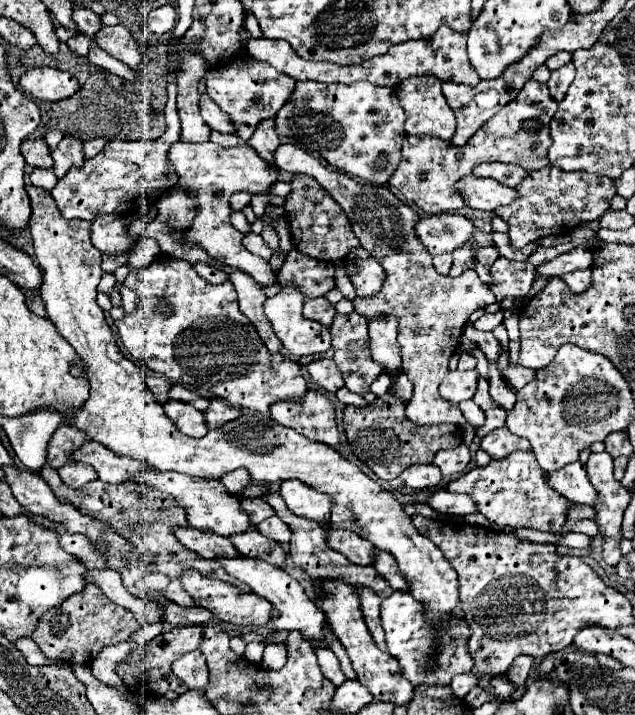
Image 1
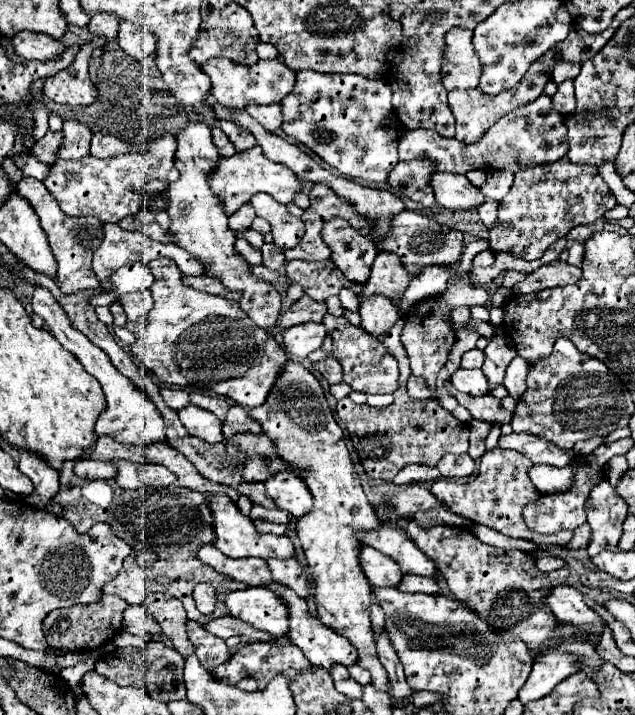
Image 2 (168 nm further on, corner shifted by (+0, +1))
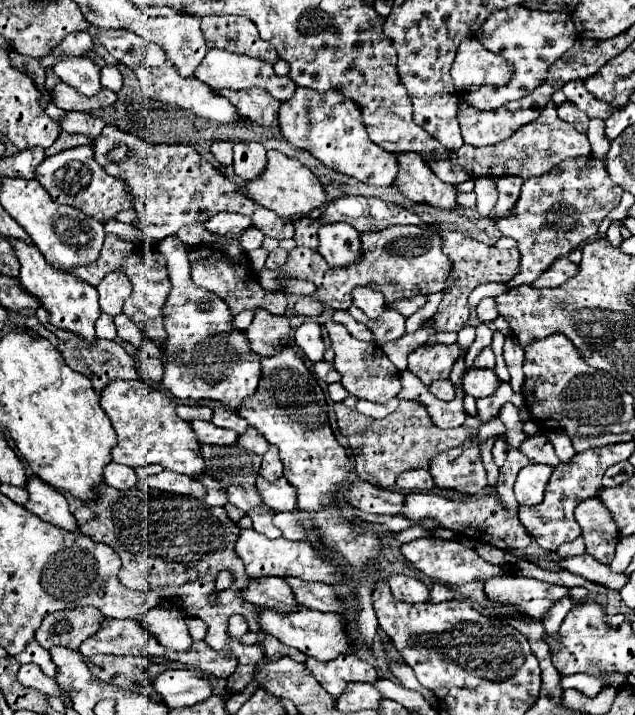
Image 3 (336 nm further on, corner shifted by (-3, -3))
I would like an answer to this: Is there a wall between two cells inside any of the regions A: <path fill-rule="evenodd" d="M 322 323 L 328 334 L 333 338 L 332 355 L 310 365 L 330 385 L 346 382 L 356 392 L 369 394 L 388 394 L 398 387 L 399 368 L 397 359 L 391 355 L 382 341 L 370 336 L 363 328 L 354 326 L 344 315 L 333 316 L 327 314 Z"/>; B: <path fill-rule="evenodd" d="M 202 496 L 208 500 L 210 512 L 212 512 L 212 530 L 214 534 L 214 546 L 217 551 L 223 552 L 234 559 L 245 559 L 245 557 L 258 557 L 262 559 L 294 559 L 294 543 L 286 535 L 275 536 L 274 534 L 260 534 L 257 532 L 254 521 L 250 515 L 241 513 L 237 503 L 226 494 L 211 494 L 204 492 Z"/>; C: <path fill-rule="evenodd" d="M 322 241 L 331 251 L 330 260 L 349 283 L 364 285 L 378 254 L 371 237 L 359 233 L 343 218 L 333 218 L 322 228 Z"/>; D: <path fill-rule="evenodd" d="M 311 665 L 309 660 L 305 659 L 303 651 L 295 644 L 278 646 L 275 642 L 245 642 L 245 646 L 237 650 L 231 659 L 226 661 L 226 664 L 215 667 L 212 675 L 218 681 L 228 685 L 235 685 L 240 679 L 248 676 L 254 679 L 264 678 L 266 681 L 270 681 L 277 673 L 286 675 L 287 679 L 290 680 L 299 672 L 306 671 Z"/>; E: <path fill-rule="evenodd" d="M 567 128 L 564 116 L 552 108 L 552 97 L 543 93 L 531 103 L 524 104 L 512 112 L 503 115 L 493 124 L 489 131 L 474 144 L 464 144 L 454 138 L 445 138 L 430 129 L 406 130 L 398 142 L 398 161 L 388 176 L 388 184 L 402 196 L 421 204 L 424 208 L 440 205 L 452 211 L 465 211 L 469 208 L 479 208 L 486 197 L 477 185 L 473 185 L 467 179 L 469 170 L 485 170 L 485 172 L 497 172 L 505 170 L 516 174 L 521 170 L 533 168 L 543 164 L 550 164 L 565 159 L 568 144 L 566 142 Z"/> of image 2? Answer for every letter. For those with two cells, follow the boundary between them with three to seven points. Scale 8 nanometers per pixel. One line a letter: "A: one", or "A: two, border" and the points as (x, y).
A: two, border (332, 354), (341, 366), (343, 381)
B: one
C: one
D: one
E: two, border (466, 175), (436, 171), (431, 176), (429, 182), (438, 204)

